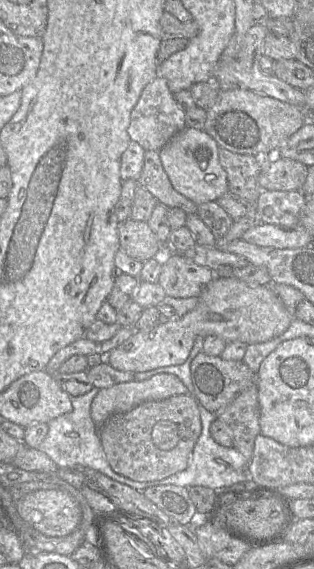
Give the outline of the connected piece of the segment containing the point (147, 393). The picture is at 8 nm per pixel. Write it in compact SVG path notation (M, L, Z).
M161 373L156 374L151 378L143 381L130 381L125 383L119 383L110 388L100 389L98 391L98 394L95 396L91 404L91 418L96 428L98 429L99 434L100 427L102 427L104 422L111 415L126 413L146 401L160 401L175 395L184 395L184 394L189 394L187 387L182 383L182 381L177 376L173 374Z

